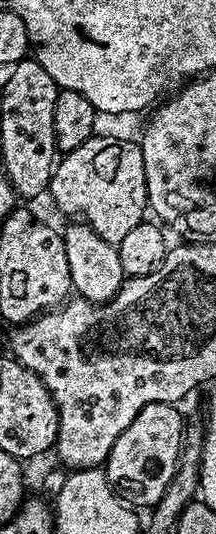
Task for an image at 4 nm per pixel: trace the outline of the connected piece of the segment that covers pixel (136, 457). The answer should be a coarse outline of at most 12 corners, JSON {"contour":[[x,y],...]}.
{"contour":[[172,403],[139,409],[103,470],[134,509],[156,507],[177,472]]}

